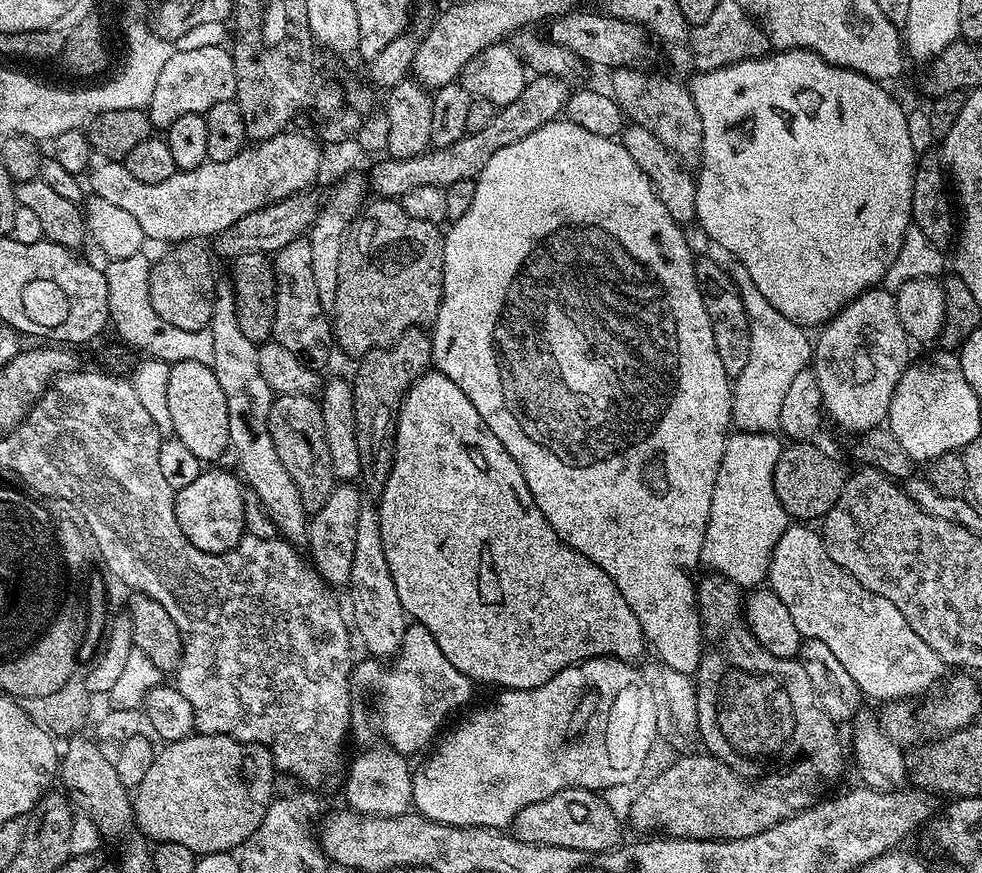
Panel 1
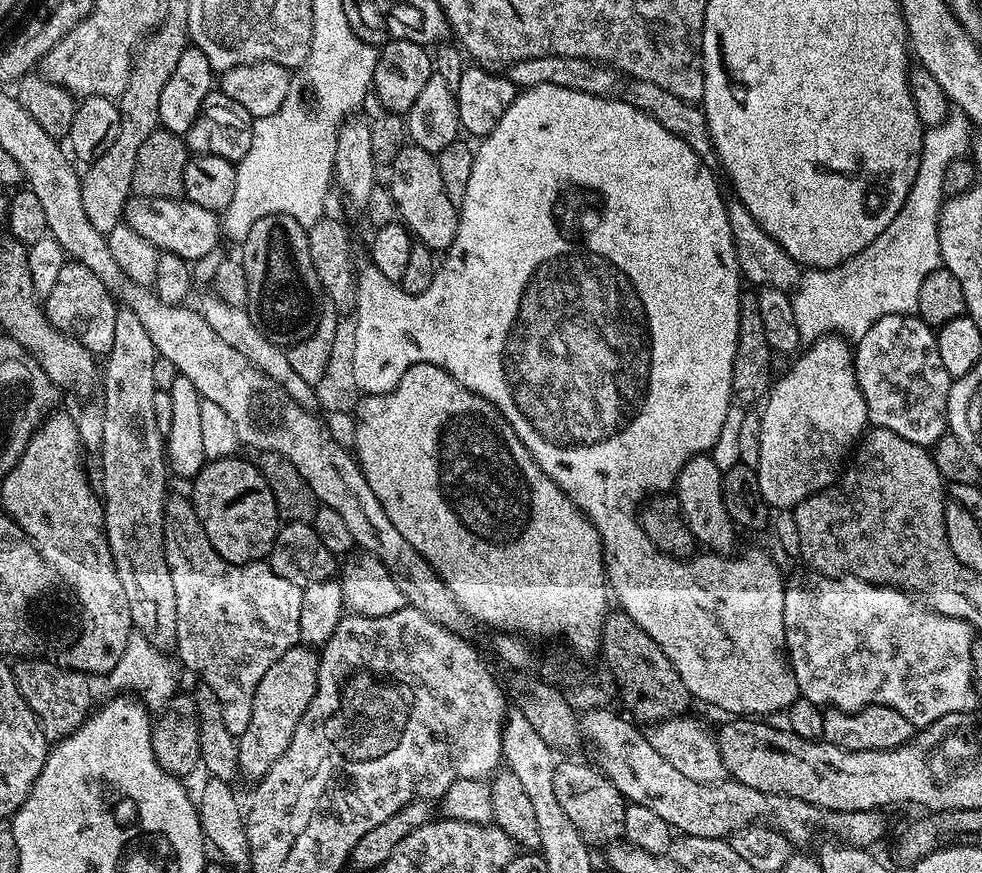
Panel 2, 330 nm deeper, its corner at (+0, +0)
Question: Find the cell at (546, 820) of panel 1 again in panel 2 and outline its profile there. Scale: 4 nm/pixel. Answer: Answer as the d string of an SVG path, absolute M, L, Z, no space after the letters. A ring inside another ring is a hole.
M561 759L554 770L554 795L558 797L558 806L562 806L566 818L574 822L574 826L589 845L607 846L623 837L626 822L625 798L599 767L591 768L576 760Z

